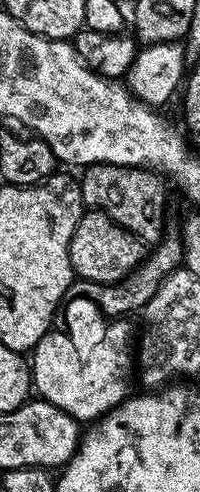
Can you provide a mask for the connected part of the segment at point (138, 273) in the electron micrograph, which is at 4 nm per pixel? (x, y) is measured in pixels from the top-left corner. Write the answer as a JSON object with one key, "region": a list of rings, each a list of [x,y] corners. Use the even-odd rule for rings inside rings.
{"region":[[[166,230],[157,245],[152,248],[152,251],[146,254],[141,264],[134,268],[124,280],[114,285],[99,285],[94,281],[74,280],[71,287],[67,289],[65,301],[86,298],[86,300],[90,300],[94,310],[97,310],[99,313],[101,311],[107,319],[117,319],[129,315],[129,312],[135,310],[135,312],[138,312],[155,295],[162,281],[171,272],[180,268],[183,258],[184,253],[182,251],[180,234],[176,230]]]}

